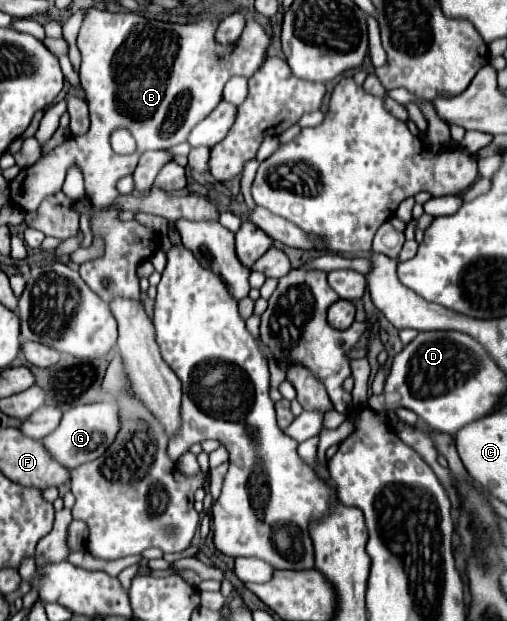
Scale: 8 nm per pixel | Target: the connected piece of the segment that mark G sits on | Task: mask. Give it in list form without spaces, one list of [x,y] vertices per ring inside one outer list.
[[[99,402],[99,404],[85,404],[85,406],[75,406],[67,410],[59,422],[59,426],[43,438],[45,450],[67,470],[73,470],[85,462],[91,462],[99,458],[107,446],[115,440],[119,432],[119,412],[117,404],[111,402]]]

